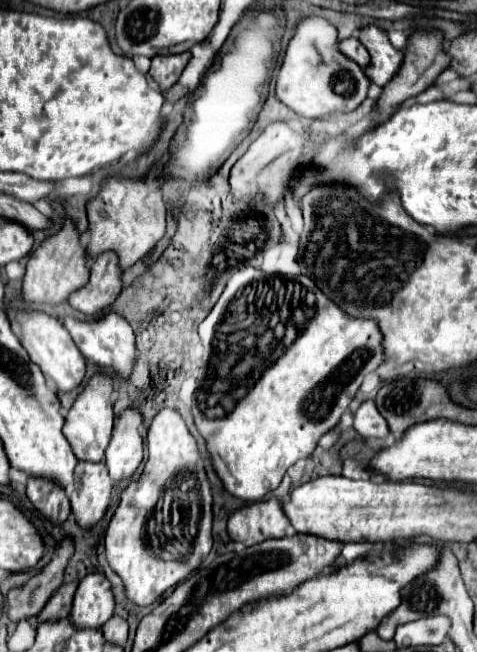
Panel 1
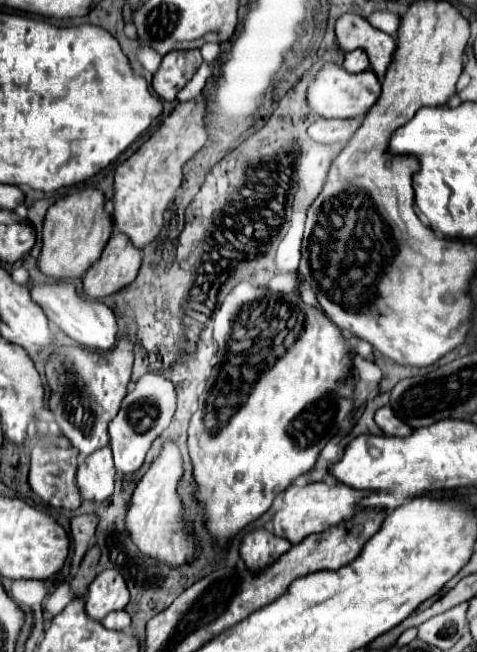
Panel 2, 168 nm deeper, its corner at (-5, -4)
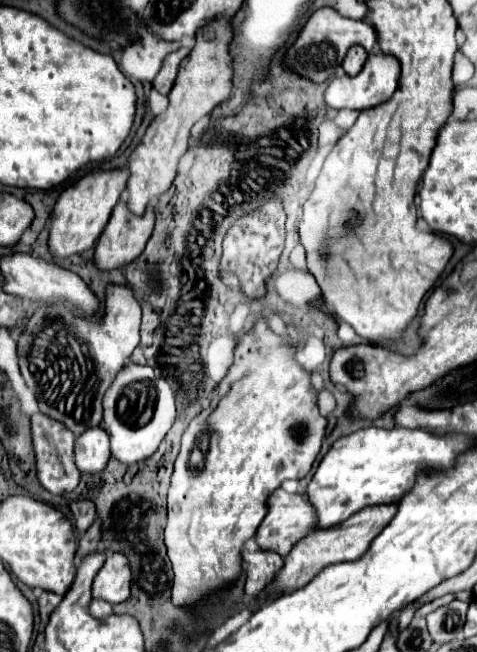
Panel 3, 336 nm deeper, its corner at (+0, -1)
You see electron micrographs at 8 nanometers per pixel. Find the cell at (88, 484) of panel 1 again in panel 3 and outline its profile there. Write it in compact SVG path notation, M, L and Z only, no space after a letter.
M96 427L96 431L86 431L76 439L74 455L80 473L88 473L88 475L100 473L110 459L108 433L102 427Z

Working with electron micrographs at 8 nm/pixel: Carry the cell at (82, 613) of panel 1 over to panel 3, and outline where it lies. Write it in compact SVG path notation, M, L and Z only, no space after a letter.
M110 555L92 583L92 597L104 599L108 603L122 603L130 595L130 577L128 561L124 555Z

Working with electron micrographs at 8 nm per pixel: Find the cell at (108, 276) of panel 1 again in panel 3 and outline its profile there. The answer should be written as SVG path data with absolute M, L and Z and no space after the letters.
M118 203L114 207L114 211L112 211L112 217L110 217L108 225L104 227L104 231L102 231L100 239L98 239L96 249L94 249L96 269L112 271L112 269L120 269L120 267L132 263L144 251L152 229L154 229L154 211L152 211L152 207L148 207L144 217L136 217L124 207L124 203Z

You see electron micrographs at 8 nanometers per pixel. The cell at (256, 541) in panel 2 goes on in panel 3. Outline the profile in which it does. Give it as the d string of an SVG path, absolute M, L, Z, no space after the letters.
M256 549L256 551L242 551L242 559L244 559L244 569L246 569L246 585L244 591L246 595L260 595L260 591L264 591L266 583L272 581L272 575L276 575L276 571L282 567L282 557L274 551L264 551L264 549Z

